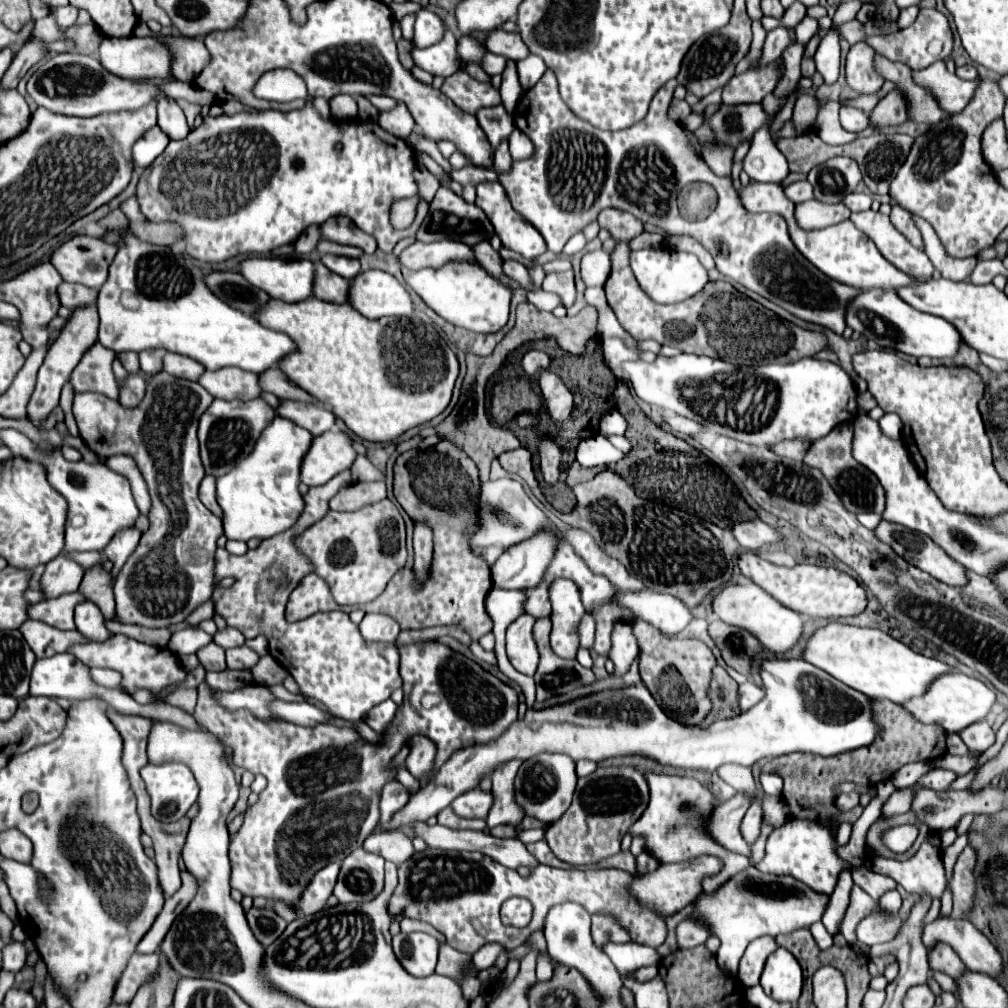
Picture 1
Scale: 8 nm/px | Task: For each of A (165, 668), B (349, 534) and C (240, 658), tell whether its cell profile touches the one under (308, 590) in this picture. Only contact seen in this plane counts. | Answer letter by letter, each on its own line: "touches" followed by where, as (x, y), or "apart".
A: apart
B: touches (328, 589)
C: apart

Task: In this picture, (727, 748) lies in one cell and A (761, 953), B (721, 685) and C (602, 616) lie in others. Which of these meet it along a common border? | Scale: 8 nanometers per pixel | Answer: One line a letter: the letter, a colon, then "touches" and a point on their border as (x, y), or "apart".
A: apart
B: touches (722, 719)
C: touches (665, 712)

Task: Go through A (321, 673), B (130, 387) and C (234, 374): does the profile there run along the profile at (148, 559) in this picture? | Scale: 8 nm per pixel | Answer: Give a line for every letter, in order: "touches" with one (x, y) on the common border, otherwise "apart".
A: touches (214, 564)
B: touches (139, 402)
C: touches (207, 390)

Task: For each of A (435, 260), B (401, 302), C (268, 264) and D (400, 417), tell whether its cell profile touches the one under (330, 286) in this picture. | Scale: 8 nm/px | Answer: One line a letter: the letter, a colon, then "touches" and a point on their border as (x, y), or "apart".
A: apart
B: touches (350, 292)
C: touches (314, 279)
D: touches (330, 302)

